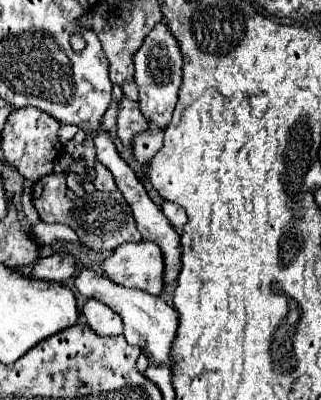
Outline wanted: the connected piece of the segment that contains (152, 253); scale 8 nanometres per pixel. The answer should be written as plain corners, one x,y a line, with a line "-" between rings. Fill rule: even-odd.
125,243
103,261
103,269
109,279
125,287
137,287
151,295
163,291
165,261
157,243

